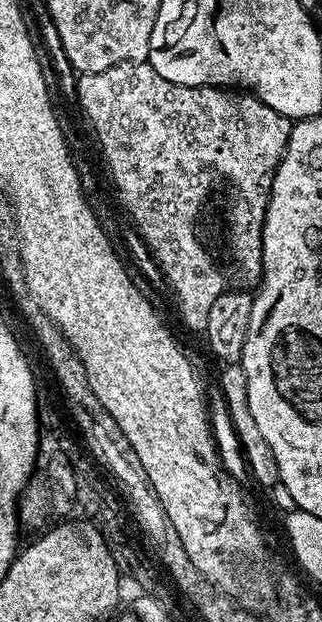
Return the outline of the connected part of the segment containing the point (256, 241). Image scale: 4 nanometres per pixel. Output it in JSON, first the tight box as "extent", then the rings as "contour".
{"extent":[77,61,291,328],"contour":[[[148,61],[143,63],[116,63],[103,73],[81,75],[77,83],[77,99],[97,134],[97,143],[109,162],[109,171],[113,174],[113,183],[129,210],[135,226],[141,230],[147,246],[153,250],[163,274],[169,278],[173,291],[177,294],[177,303],[181,306],[181,319],[189,327],[204,328],[211,313],[211,305],[230,289],[249,289],[262,278],[261,270],[261,234],[265,224],[265,210],[269,204],[269,193],[273,189],[273,175],[285,156],[285,146],[289,140],[291,121],[288,117],[271,109],[252,93],[238,93],[233,89],[219,87],[188,87],[175,85],[167,77],[159,77]]]}

